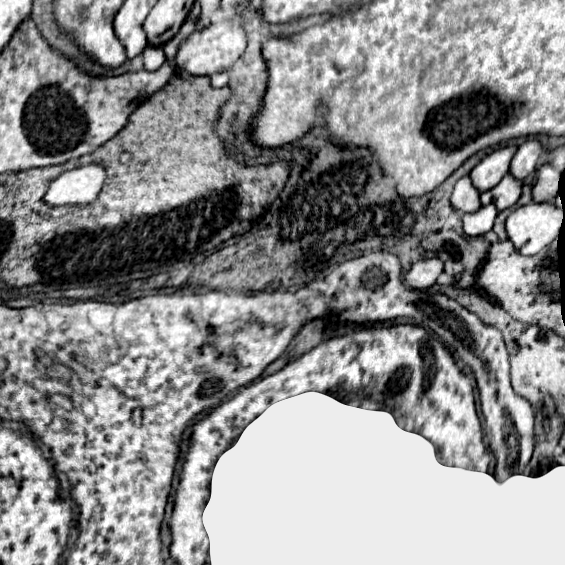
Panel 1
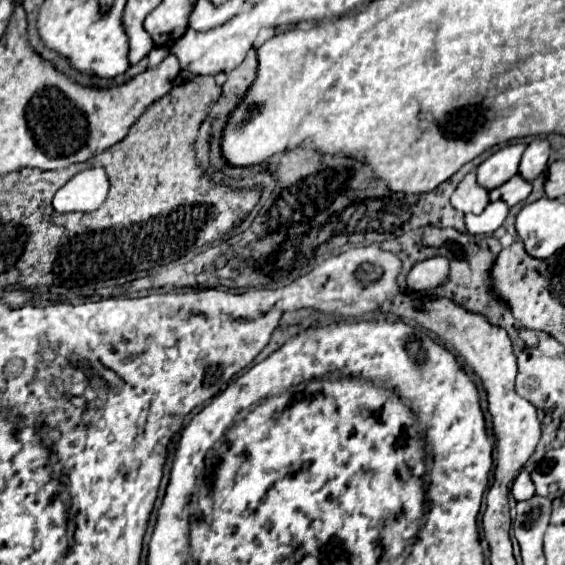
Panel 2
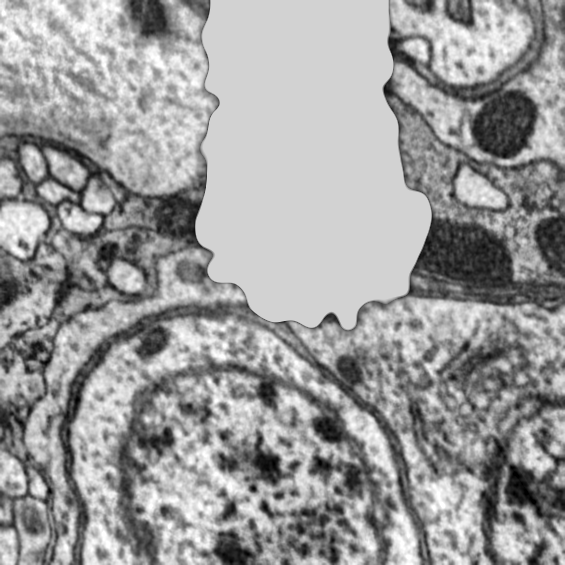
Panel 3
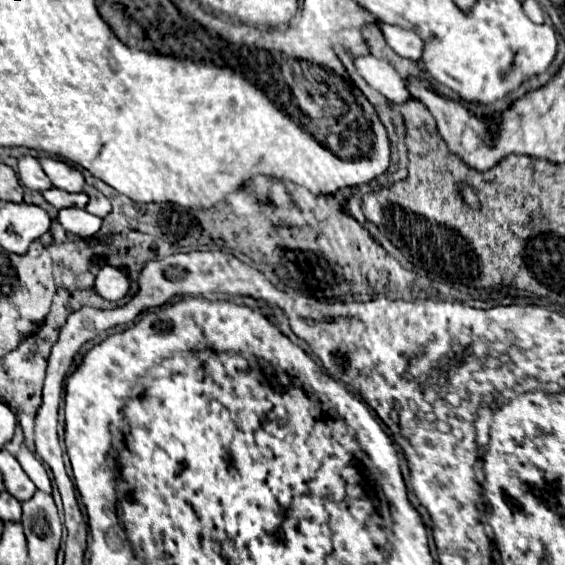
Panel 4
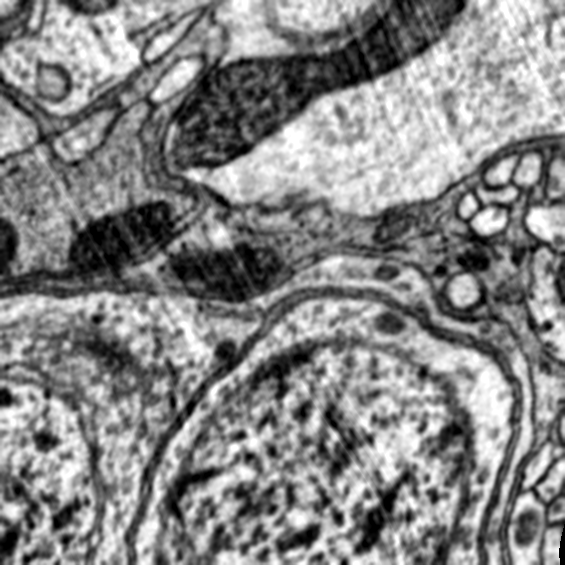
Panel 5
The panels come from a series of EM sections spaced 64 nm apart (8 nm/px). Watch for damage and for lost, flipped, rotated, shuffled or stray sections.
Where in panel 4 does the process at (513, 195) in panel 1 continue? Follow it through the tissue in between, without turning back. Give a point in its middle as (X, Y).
(60, 199)

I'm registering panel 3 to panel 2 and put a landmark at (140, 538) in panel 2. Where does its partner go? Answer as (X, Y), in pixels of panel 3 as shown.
(424, 538)

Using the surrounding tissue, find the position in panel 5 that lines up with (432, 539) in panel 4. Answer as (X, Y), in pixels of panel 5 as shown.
(130, 556)

